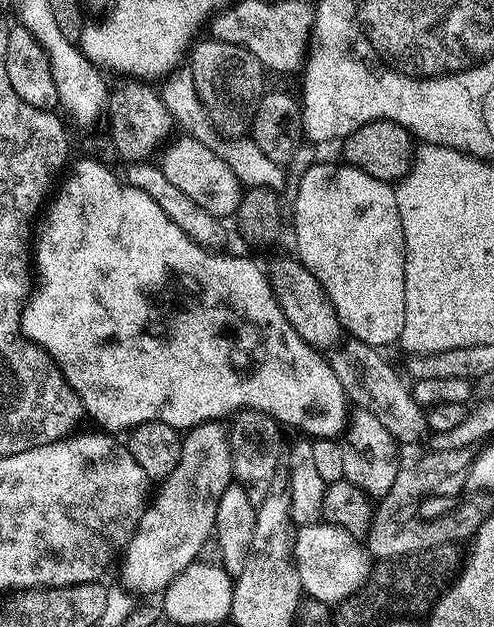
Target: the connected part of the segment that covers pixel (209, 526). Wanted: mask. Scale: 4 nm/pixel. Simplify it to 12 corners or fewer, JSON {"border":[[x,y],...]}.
{"border":[[230,431],[182,437],[119,562],[134,595],[164,591],[214,537],[234,481]]}

